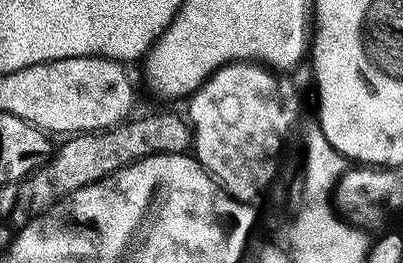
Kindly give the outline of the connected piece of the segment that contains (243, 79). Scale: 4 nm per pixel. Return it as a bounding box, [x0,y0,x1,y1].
[185,64,295,201]

